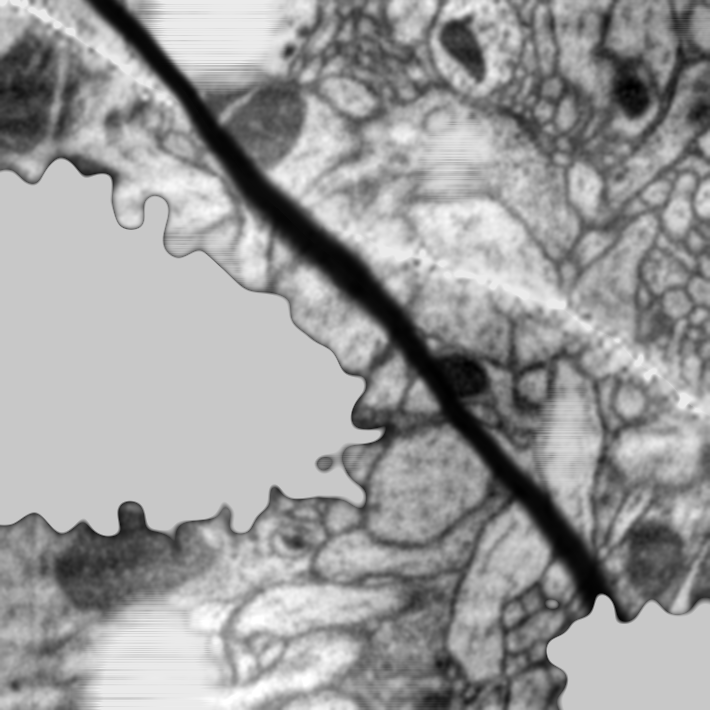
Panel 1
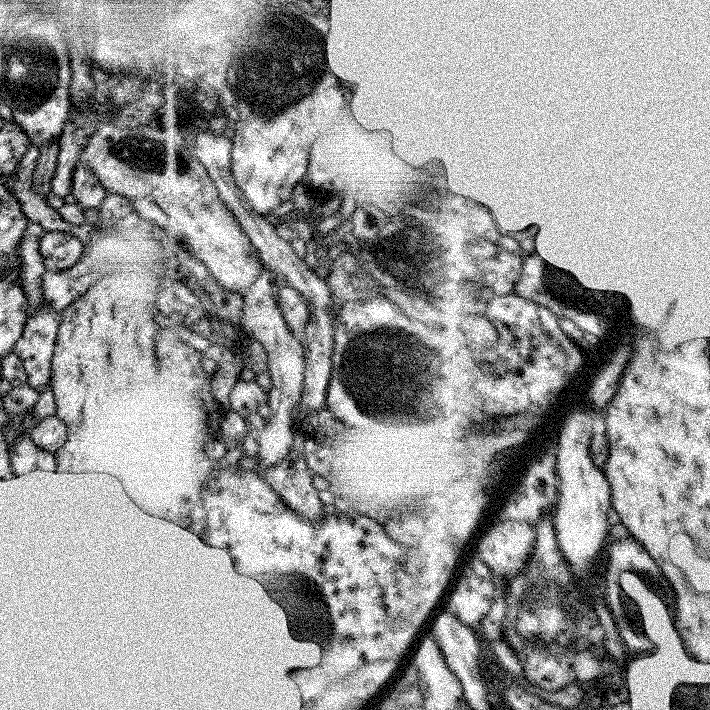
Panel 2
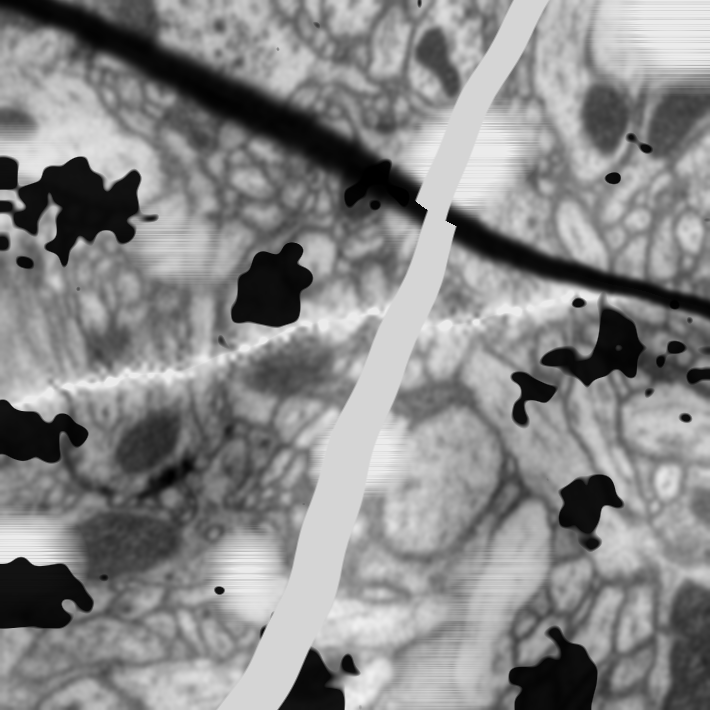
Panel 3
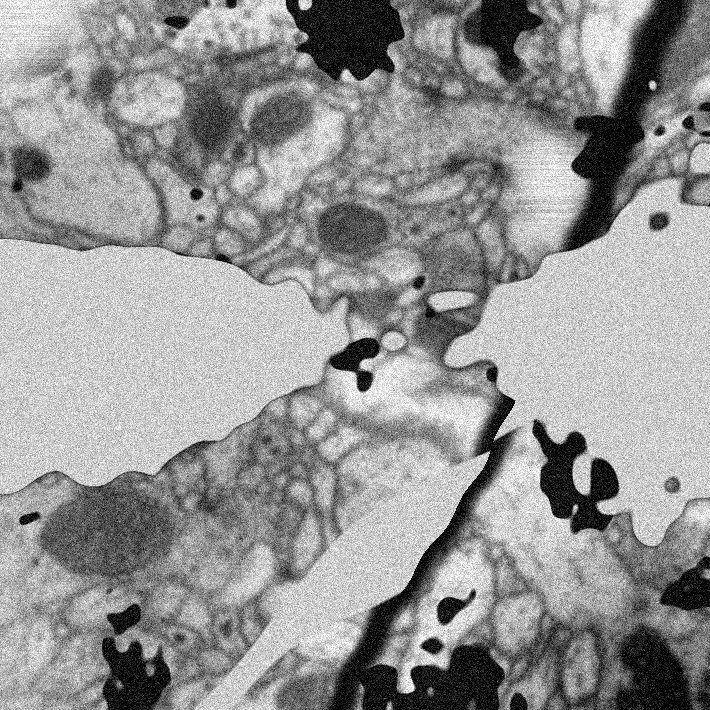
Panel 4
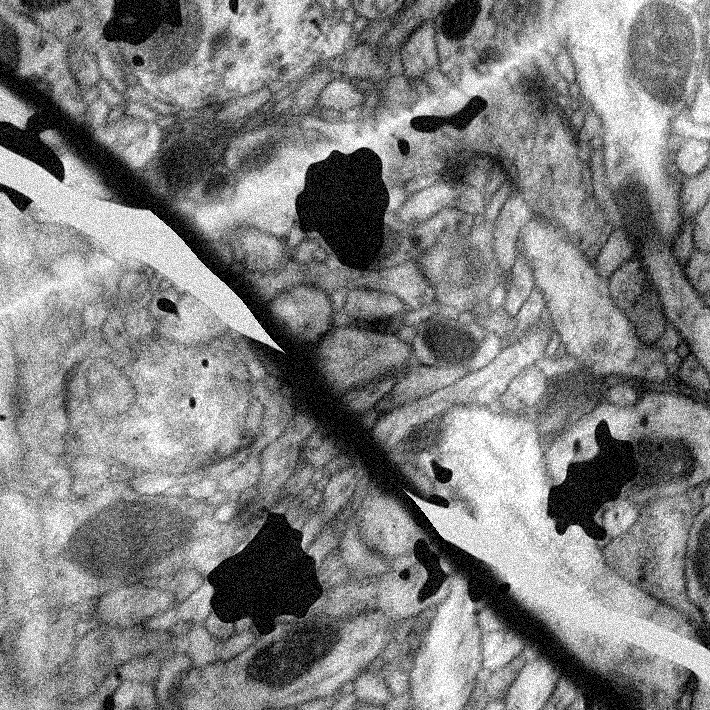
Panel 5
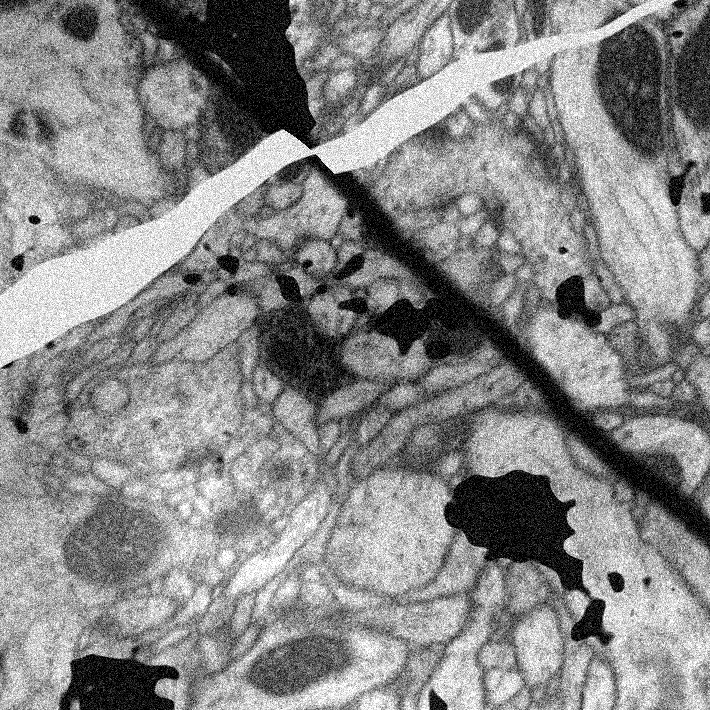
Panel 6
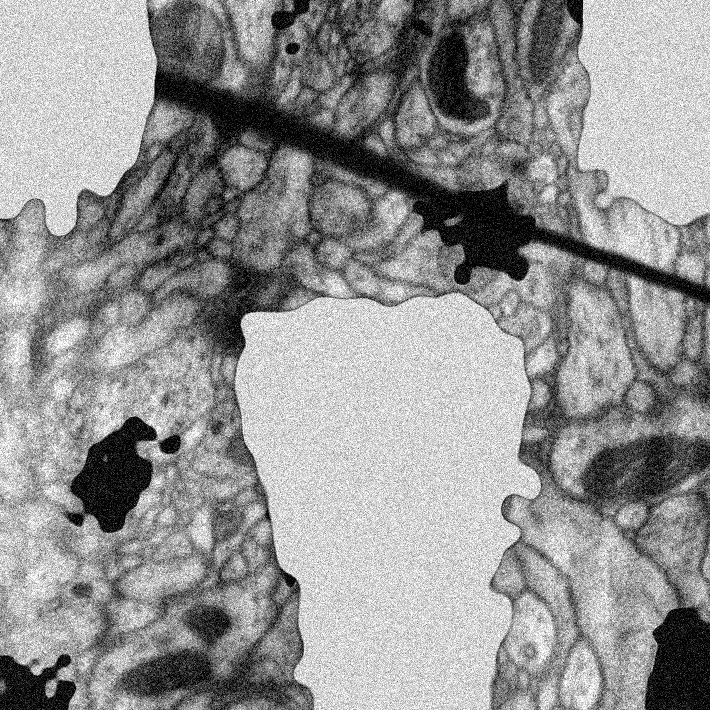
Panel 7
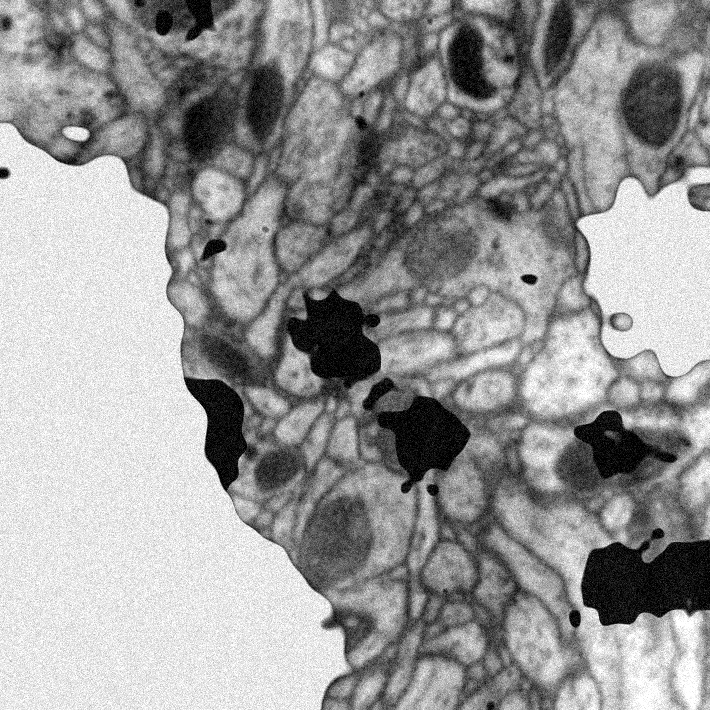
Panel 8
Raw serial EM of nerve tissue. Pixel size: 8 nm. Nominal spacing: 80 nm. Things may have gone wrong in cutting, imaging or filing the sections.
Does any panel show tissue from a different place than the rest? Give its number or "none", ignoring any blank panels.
2

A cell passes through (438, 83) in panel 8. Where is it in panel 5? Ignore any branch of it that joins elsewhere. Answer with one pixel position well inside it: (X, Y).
(420, 53)

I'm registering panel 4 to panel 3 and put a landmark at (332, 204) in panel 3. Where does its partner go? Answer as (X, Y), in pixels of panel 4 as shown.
(314, 237)

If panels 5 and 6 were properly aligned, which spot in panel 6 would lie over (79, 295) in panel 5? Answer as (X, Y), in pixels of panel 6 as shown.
(98, 333)

